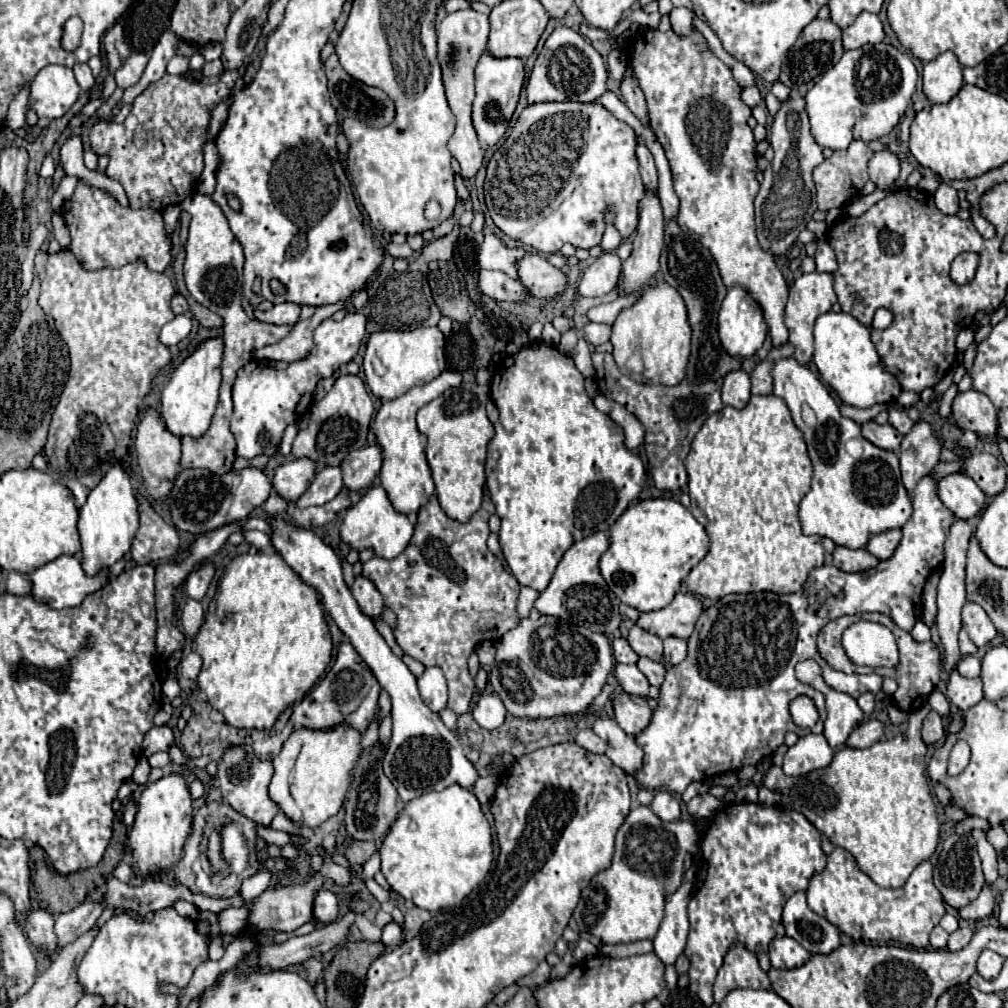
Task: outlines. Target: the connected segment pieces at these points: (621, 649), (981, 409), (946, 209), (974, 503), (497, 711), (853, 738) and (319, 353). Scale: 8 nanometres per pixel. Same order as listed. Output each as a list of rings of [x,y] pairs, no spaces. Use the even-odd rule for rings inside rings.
[[[614,638],[614,640],[612,640],[612,648],[614,648],[614,658],[616,658],[616,662],[636,664],[638,654],[630,648],[630,644],[628,644],[626,638]]]
[[[958,392],[952,400],[952,416],[962,430],[972,430],[976,434],[988,436],[996,434],[998,410],[982,392]]]
[[[940,182],[940,186],[936,188],[936,192],[934,192],[934,202],[936,202],[938,210],[944,212],[944,214],[956,214],[956,212],[958,212],[958,194],[956,194],[956,190],[954,190],[950,184],[946,184],[946,182]]]
[[[954,472],[938,480],[938,496],[946,508],[950,508],[956,518],[970,520],[984,508],[986,496],[976,486],[976,482],[964,472]]]
[[[482,694],[472,708],[472,716],[482,728],[494,730],[504,724],[506,708],[502,700],[498,698],[498,694]]]
[[[868,720],[864,724],[860,724],[848,738],[848,746],[854,746],[854,748],[868,748],[872,746],[874,742],[878,742],[880,738],[884,736],[884,722],[880,720]]]
[[[346,314],[344,320],[334,322],[332,318],[318,324],[314,330],[314,347],[312,352],[296,362],[290,362],[286,370],[274,370],[256,360],[248,362],[238,370],[232,400],[234,400],[234,414],[230,420],[230,430],[236,436],[236,454],[242,458],[254,458],[258,454],[274,456],[280,446],[282,432],[288,424],[294,424],[308,408],[310,400],[314,400],[314,388],[322,378],[332,376],[342,364],[348,364],[364,336],[366,318],[356,314]]]

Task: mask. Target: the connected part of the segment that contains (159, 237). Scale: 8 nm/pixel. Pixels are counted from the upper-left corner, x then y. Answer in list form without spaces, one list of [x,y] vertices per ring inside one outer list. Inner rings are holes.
[[[78,182],[74,194],[66,200],[62,214],[72,238],[70,250],[84,270],[92,272],[100,268],[118,268],[136,260],[144,260],[150,270],[164,272],[172,264],[172,240],[158,210],[132,210],[130,206],[120,206],[102,190]]]

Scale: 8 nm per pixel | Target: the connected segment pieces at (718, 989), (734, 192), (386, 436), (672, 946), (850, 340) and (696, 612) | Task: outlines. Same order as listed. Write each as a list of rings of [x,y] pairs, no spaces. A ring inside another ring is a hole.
[[[734,944],[728,954],[724,956],[724,964],[722,968],[718,970],[718,976],[716,976],[716,982],[714,982],[714,1002],[720,1004],[728,992],[736,990],[736,988],[770,988],[770,980],[766,976],[766,972],[760,968],[758,964],[758,958],[754,952],[750,952],[746,946],[742,944]]]
[[[696,28],[690,36],[678,36],[674,30],[644,30],[630,48],[628,70],[634,74],[646,96],[650,126],[670,162],[674,190],[680,198],[680,228],[710,250],[726,288],[742,286],[760,304],[768,324],[768,334],[772,336],[772,346],[784,346],[788,342],[788,330],[784,324],[788,286],[774,256],[762,250],[756,238],[754,198],[760,188],[756,180],[756,140],[748,126],[752,108],[742,102],[742,86],[732,76],[732,70],[710,52],[706,38]]]
[[[444,370],[438,378],[426,382],[424,386],[416,386],[410,392],[406,392],[400,398],[394,400],[384,400],[374,424],[372,432],[376,434],[376,442],[382,448],[382,468],[380,468],[380,482],[384,490],[388,492],[388,498],[392,506],[408,516],[414,516],[418,508],[434,494],[434,482],[432,482],[432,472],[426,460],[426,436],[418,430],[416,426],[416,412],[438,398],[444,390],[460,386],[462,376],[452,370]]]
[[[688,880],[678,886],[672,894],[666,896],[664,920],[658,934],[654,936],[654,952],[664,964],[674,964],[676,958],[684,952],[688,938],[688,914],[686,906],[692,894],[692,884]]]
[[[826,312],[816,320],[814,362],[822,382],[826,382],[844,404],[870,408],[874,404],[892,402],[902,392],[898,380],[882,366],[882,358],[870,344],[870,330],[850,314]]]
[[[678,592],[666,608],[642,612],[636,624],[660,638],[676,636],[676,638],[688,640],[690,634],[694,632],[694,626],[700,614],[702,614],[700,600],[692,594]]]

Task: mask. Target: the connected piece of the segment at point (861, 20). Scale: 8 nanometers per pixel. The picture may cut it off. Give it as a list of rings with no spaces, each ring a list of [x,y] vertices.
[[[862,12],[854,24],[842,30],[842,46],[844,50],[860,48],[864,44],[878,44],[884,40],[884,28],[876,14]]]

